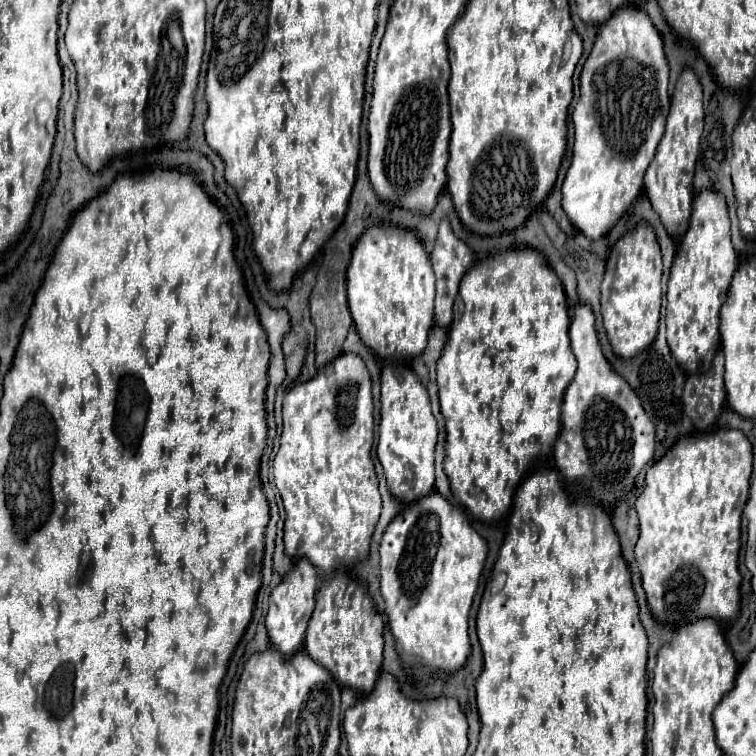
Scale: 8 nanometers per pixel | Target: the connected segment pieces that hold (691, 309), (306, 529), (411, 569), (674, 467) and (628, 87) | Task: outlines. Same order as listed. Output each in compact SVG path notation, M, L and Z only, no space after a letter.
M701 190L693 198L693 212L691 212L691 222L689 230L681 238L679 250L675 254L673 268L669 272L669 282L667 282L667 344L673 354L673 358L681 364L683 370L687 372L697 372L697 366L703 364L703 368L709 368L709 362L713 360L713 354L719 350L719 310L725 300L731 276L737 268L737 254L731 244L729 236L729 214L727 214L727 202L717 190Z
M341 354L325 364L315 378L297 384L283 400L281 448L273 460L275 486L285 506L285 552L291 558L309 558L325 574L351 568L369 552L369 540L381 514L381 496L375 466L371 462L373 446L373 400L371 376L357 354Z
M431 492L429 496L411 502L393 518L381 538L379 552L379 582L385 600L385 612L389 616L391 632L397 640L397 650L403 656L405 664L411 666L411 676L425 678L429 672L435 670L453 674L463 668L467 656L471 654L467 620L487 558L487 542L471 528L461 508L449 504L439 492Z
M736 429L683 436L665 452L665 456L657 464L653 464L653 468L647 470L643 492L635 502L635 512L639 516L639 530L641 530L637 546L635 546L635 556L637 556L637 562L639 562L641 582L643 582L643 588L647 592L649 608L651 608L651 612L657 620L661 620L665 624L681 626L681 622L691 622L693 618L701 618L701 616L709 616L709 618L715 618L715 620L733 620L739 614L741 574L737 570L737 558L739 558L741 514L743 514L743 508L745 508L745 502L747 502L747 496L749 496L749 478L751 478L751 474L753 474L753 450L751 450L751 444L745 438L745 434Z
M633 4L615 10L611 18L599 26L597 40L581 72L581 96L573 110L573 156L561 186L561 206L571 224L587 238L595 240L605 236L643 190L643 174L665 132L665 118L669 112L667 84L669 64L663 54L663 40L649 14Z

